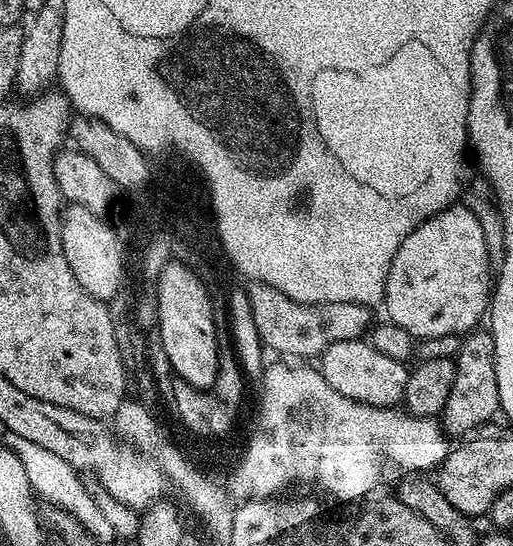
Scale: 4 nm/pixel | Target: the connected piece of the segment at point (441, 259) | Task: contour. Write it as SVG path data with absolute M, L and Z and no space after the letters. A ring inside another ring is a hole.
M457 202L451 208L444 208L441 212L435 212L426 222L422 222L414 231L406 238L406 242L402 242L402 246L398 246L398 254L394 254L394 262L390 266L390 274L386 278L386 286L384 287L383 307L388 307L387 319L391 323L406 330L417 341L426 338L442 338L443 336L460 336L467 334L477 327L476 324L480 319L485 319L486 313L490 308L492 298L492 289L494 287L494 260L488 257L488 240L484 237L484 228L480 225L480 220L468 208L463 208L463 203Z

